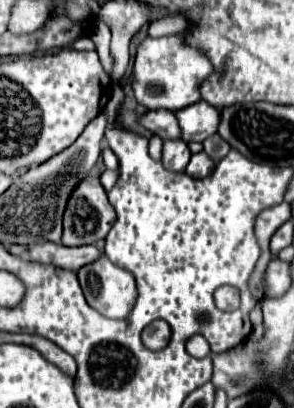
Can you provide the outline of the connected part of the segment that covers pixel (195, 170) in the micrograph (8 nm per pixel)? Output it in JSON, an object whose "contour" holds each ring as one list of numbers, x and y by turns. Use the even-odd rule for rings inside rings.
{"contour":[[199,152,191,156,191,164,185,168,185,172,189,172,189,176,193,178,203,178,213,170,213,166,215,162,211,160,211,156,207,156,207,152]]}

